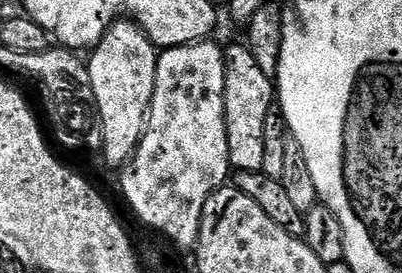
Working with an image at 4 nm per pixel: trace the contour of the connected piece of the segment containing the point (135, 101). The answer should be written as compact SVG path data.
M120 21L108 29L90 55L87 72L99 110L103 159L109 166L119 169L130 161L138 149L143 128L147 125L160 52L137 24Z

